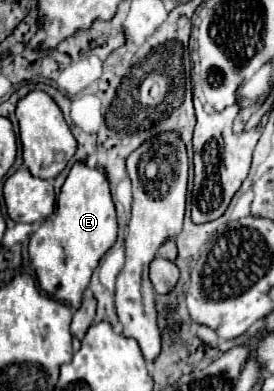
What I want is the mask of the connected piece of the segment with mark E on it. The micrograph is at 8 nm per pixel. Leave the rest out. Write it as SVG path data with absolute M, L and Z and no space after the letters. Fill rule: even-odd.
M75 162L61 186L57 198L57 208L29 240L29 258L35 268L39 286L43 292L51 294L55 300L81 306L83 290L87 288L93 270L97 268L101 256L117 240L117 220L115 204L111 200L109 180L103 168L89 168L85 162Z

